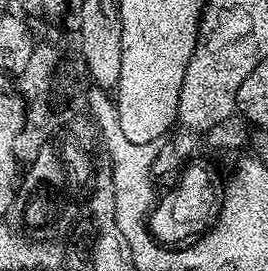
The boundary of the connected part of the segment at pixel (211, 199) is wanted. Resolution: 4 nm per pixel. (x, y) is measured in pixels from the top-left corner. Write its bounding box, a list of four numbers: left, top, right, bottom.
[147,162,221,247]

